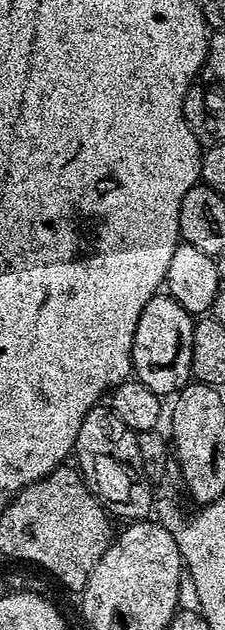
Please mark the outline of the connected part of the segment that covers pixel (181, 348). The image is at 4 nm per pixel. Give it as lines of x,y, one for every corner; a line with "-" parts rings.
171,296
152,297
139,315
133,340
133,373
136,380
151,387
158,395
176,394
190,384
193,364
194,318

